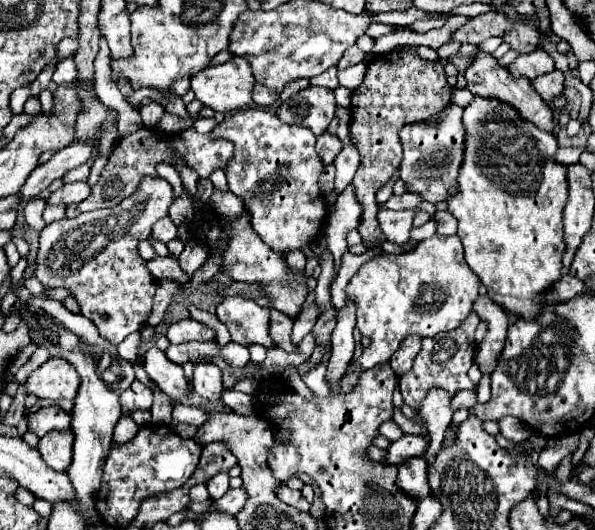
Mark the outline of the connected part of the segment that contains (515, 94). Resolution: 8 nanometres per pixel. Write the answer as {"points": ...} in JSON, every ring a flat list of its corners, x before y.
{"points":[[477,52,475,56,477,56,477,60,475,60,475,62,467,68,467,72,465,72,467,90,471,90,475,96,495,98,495,100,499,100,499,102,505,102,505,104,509,104,511,108,515,108,525,122,531,122,531,124,535,124,539,130,545,130,545,132,549,132,549,134,555,134,553,114,551,114,549,106,541,100,541,96,531,88,531,84,529,84,527,78,523,78,523,82,513,82,513,78,509,78,507,68,501,68,491,54]]}

